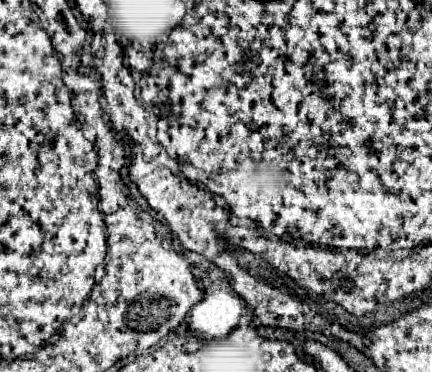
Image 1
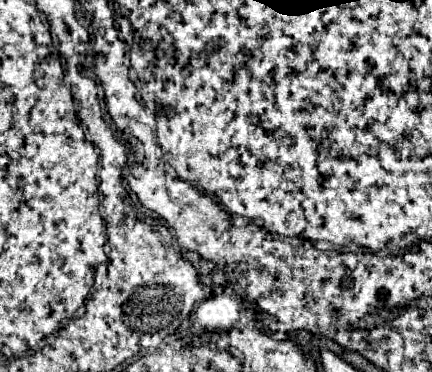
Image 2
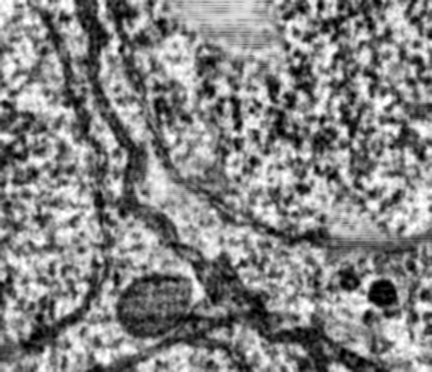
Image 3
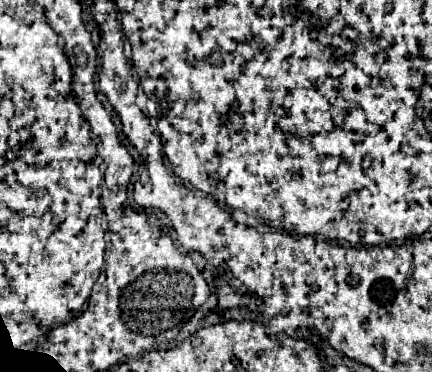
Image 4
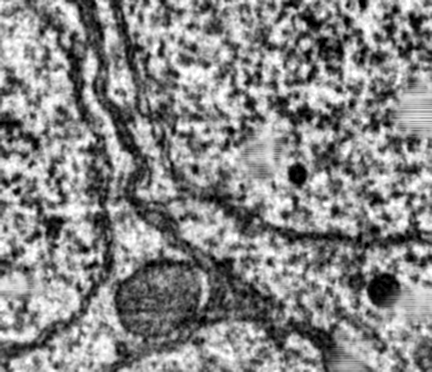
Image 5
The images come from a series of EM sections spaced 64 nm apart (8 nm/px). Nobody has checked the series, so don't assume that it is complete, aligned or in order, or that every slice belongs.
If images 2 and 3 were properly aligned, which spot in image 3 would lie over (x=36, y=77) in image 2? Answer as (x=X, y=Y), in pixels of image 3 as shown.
(x=36, y=77)

